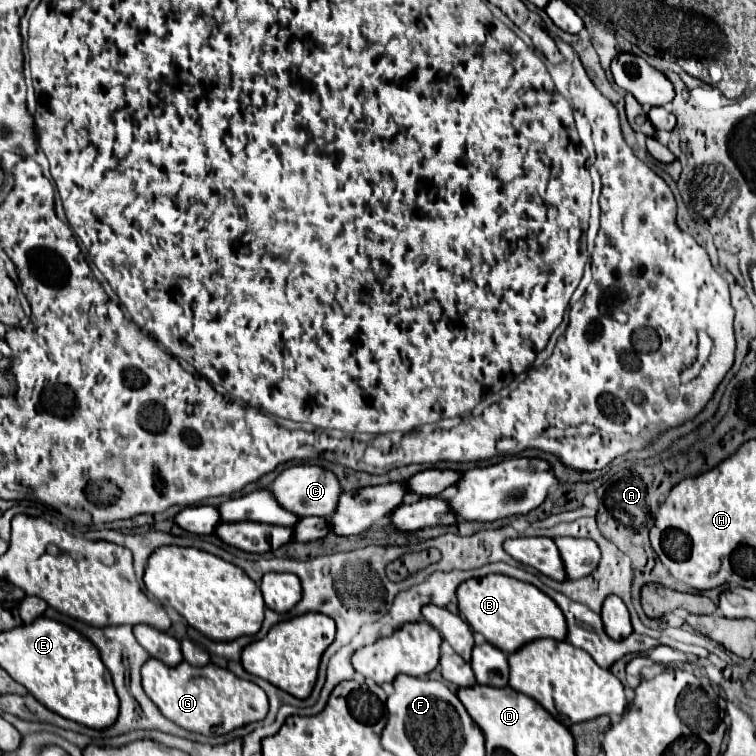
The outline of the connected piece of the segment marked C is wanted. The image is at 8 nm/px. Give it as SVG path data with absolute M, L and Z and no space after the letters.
M316 465L288 467L272 483L272 495L278 501L278 505L294 513L296 517L308 517L308 515L330 517L330 513L334 513L334 505L340 493L342 489L338 489L338 479L334 479L334 473Z

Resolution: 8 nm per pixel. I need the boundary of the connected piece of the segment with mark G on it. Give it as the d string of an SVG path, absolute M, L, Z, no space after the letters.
M148 659L142 665L142 687L166 719L202 735L226 735L248 723L262 721L268 713L268 697L256 683L240 679L214 663L194 667L182 661L178 667L168 667L158 659Z

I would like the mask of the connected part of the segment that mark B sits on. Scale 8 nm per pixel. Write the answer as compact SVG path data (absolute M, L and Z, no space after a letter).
M486 575L482 579L470 579L470 581L462 583L458 587L458 607L460 607L460 613L466 617L466 621L470 623L470 627L476 633L482 633L488 643L492 643L494 647L498 647L504 653L514 653L520 647L524 647L526 643L544 639L544 637L564 641L566 633L568 633L564 613L546 593L542 593L532 583L524 583L524 581L518 581L508 575Z

